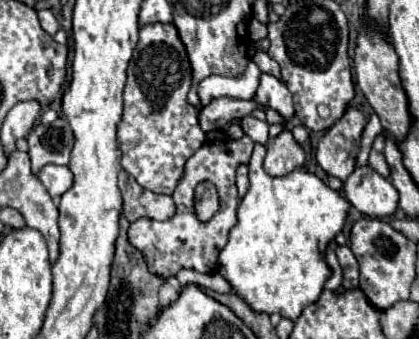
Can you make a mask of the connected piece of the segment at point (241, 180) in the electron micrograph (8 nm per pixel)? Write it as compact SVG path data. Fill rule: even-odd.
M240 165L236 169L236 187L238 187L238 197L242 199L248 191L248 167L246 165Z

